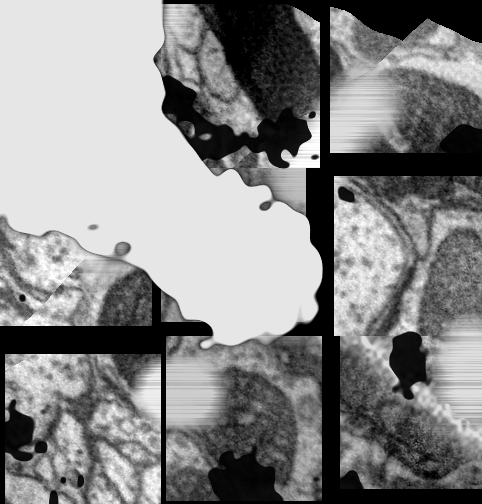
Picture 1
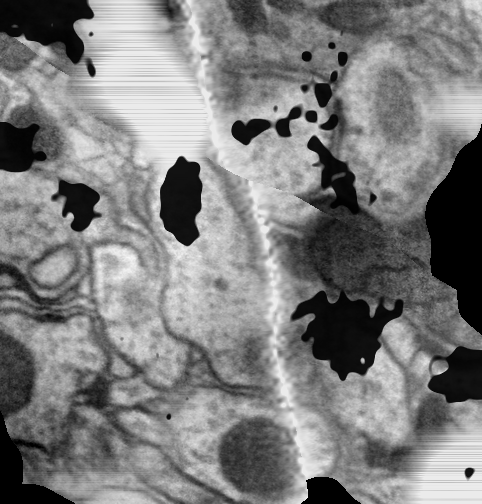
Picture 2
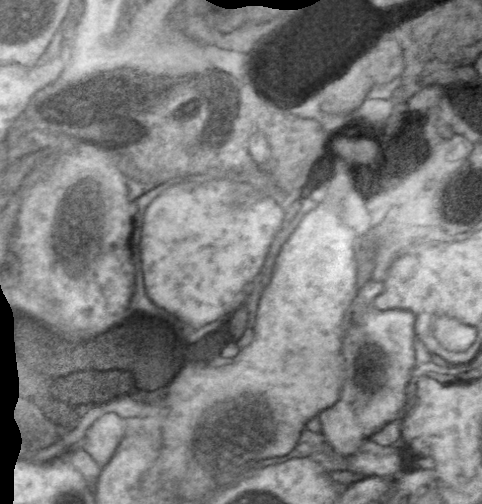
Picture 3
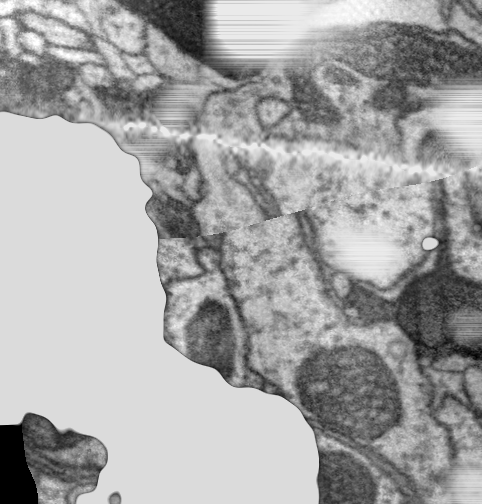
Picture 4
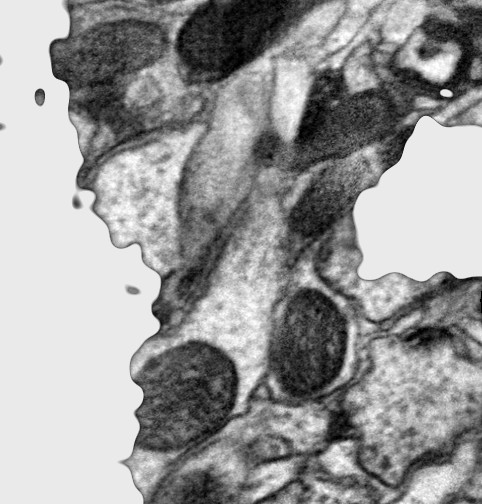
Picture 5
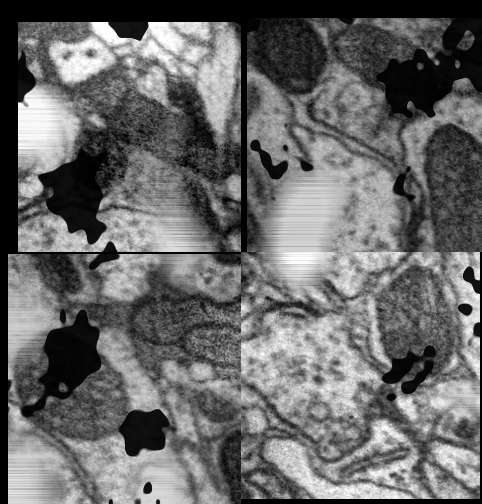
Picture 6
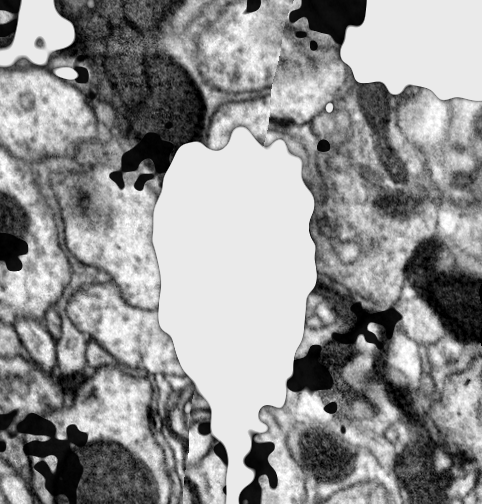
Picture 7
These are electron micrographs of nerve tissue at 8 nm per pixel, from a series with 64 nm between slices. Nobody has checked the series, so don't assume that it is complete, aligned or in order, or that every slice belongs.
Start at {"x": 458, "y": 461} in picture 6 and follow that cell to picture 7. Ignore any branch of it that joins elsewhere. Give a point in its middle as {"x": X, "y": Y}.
{"x": 42, "y": 348}

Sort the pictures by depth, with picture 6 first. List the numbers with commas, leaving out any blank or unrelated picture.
6, 5, 1, 4, 3, 2, 7

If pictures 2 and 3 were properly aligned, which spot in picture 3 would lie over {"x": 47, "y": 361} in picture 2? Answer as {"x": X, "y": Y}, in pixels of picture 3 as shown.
{"x": 461, "y": 425}

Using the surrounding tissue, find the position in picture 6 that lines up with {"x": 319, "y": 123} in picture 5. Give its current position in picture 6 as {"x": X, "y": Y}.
{"x": 189, "y": 128}

